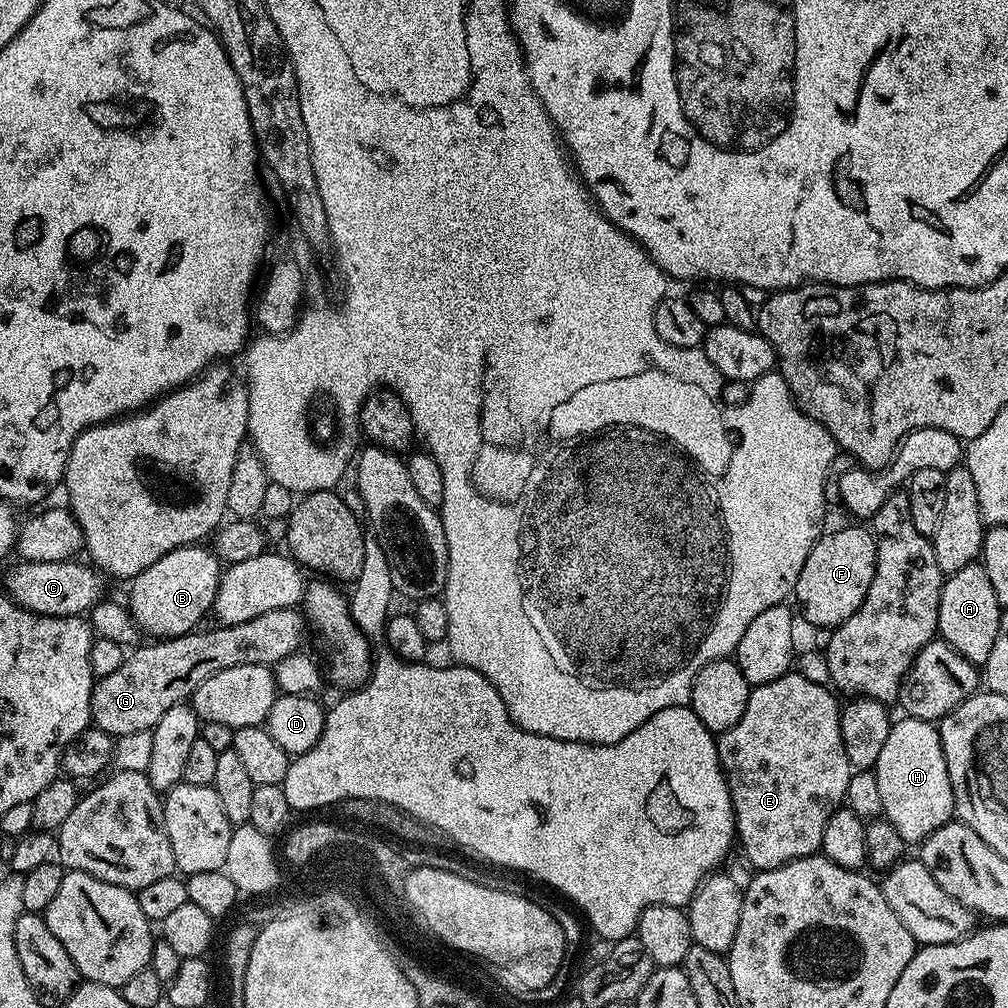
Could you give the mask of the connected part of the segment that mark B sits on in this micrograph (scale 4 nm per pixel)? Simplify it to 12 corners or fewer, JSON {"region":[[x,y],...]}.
{"region":[[170,550],[133,576],[141,633],[172,640],[212,611],[222,562]]}

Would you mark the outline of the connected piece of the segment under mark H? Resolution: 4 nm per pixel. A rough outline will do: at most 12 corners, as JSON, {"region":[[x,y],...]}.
{"region":[[897,719],[874,771],[916,846],[953,819],[939,727]]}

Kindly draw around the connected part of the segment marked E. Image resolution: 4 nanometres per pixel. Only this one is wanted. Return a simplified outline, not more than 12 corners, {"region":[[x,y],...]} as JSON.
{"region":[[790,670],[716,749],[765,872],[817,855],[854,769],[842,704]]}

